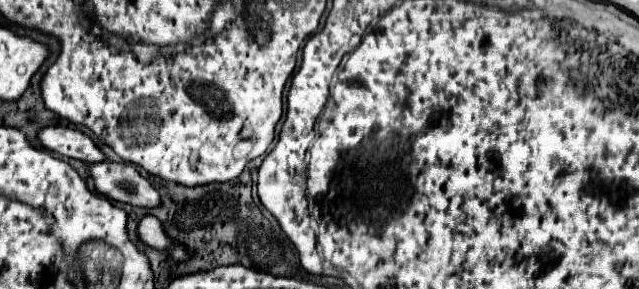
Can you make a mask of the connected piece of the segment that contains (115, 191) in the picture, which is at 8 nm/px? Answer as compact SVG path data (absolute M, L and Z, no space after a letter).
M99 162L91 164L89 172L95 180L97 192L107 196L109 200L147 210L161 206L161 196L155 186L147 178L143 178L131 164Z

